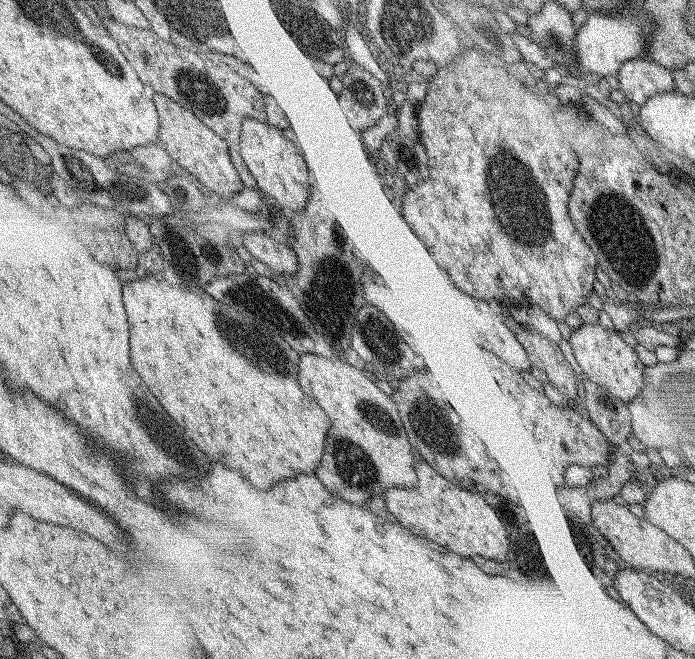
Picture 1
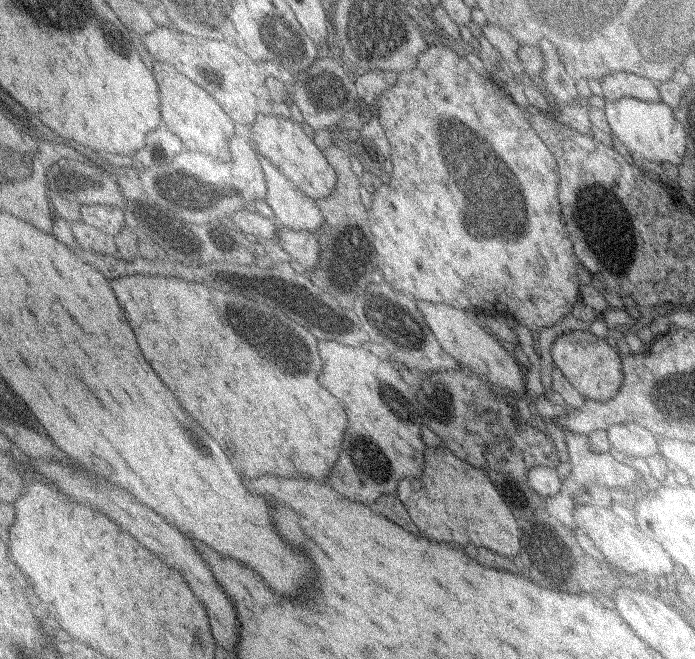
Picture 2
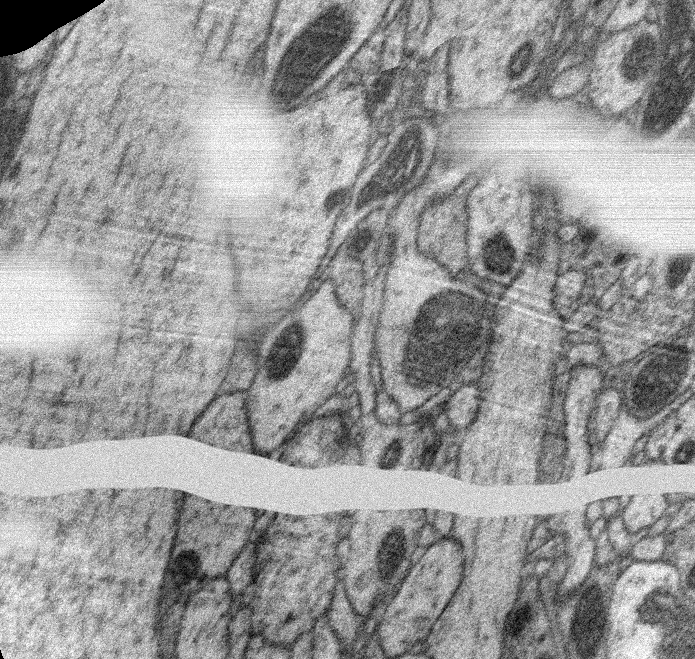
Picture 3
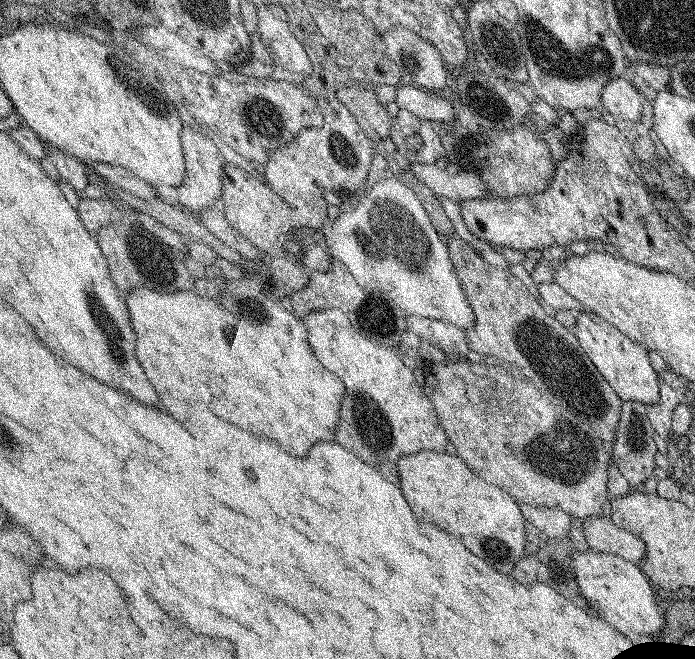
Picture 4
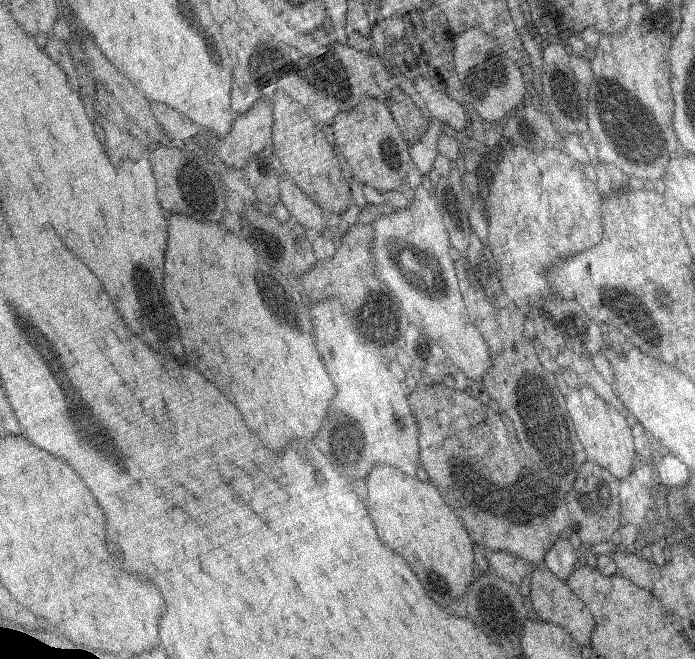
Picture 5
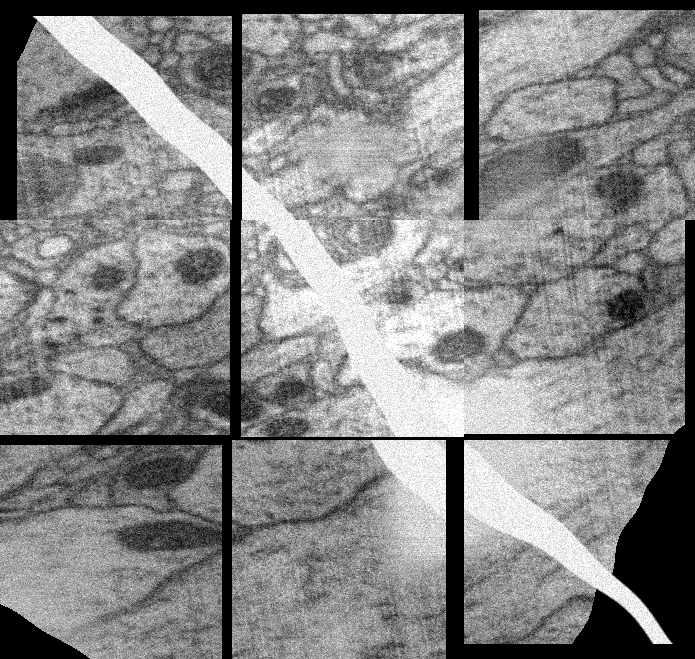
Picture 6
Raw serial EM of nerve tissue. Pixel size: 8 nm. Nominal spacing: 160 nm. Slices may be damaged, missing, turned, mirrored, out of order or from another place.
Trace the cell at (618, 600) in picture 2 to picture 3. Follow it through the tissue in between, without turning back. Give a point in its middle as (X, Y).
(201, 644)

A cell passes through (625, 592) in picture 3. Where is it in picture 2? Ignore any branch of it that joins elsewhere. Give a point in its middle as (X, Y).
(650, 132)

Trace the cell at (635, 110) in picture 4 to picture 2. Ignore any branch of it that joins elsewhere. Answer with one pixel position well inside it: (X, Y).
(616, 86)

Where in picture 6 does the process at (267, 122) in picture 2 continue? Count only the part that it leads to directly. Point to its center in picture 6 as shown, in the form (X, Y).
(180, 277)

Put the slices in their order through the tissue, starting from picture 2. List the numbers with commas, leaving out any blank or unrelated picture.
2, 1, 5, 4, 6, 3

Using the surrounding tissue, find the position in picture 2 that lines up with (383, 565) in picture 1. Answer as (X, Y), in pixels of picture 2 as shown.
(390, 562)

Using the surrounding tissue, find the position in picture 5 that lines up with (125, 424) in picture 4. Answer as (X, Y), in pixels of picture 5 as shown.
(133, 339)

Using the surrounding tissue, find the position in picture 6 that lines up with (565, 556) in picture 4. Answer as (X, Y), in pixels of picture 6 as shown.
(668, 240)

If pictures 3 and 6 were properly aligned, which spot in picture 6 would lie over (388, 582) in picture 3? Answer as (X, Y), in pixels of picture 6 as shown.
(558, 143)

